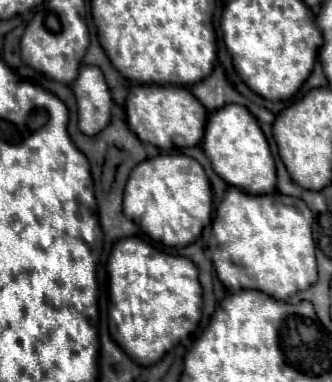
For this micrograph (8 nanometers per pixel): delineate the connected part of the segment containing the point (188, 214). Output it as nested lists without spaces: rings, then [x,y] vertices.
[[[171,153],[145,159],[139,163],[125,185],[123,213],[133,219],[141,231],[169,247],[185,247],[193,243],[211,221],[211,185],[203,167],[187,155]]]

